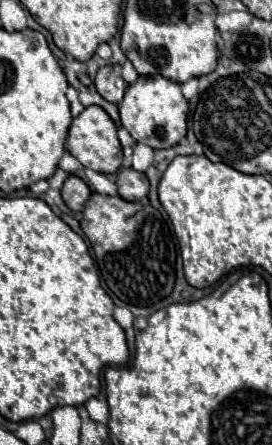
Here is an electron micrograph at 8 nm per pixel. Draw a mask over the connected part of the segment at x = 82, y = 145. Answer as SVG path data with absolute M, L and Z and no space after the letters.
M87 106L77 118L73 118L69 126L69 136L67 136L67 150L73 156L77 156L77 160L81 160L85 168L91 168L103 174L117 172L123 162L123 150L117 138L117 128L101 106Z

